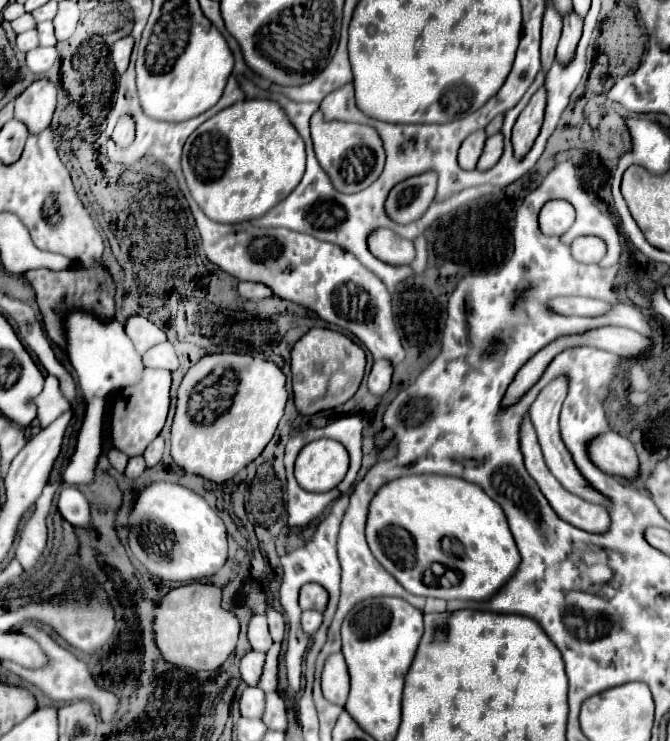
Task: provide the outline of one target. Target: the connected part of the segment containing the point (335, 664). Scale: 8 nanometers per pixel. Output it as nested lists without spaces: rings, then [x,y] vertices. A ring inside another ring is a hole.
[[[332,654],[326,660],[324,672],[322,672],[322,692],[324,698],[332,704],[344,706],[348,700],[348,688],[350,688],[350,676],[348,666],[342,654]]]

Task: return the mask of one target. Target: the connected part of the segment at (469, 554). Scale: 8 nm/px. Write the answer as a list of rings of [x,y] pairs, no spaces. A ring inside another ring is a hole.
[[[408,476],[384,484],[370,502],[366,540],[376,560],[410,594],[424,598],[490,600],[520,564],[502,508],[478,484],[454,476]],[[392,526],[406,532],[392,532]]]

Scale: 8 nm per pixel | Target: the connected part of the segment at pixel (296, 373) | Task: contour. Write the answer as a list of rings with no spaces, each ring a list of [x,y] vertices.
[[[310,328],[292,348],[292,386],[296,410],[300,414],[316,414],[348,402],[364,378],[364,366],[364,350],[348,336],[328,328]]]

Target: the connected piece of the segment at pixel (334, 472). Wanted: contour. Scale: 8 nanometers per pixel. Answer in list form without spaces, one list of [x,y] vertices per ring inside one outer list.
[[[314,440],[306,444],[296,458],[296,480],[308,492],[326,492],[336,488],[346,472],[348,452],[336,440]]]

